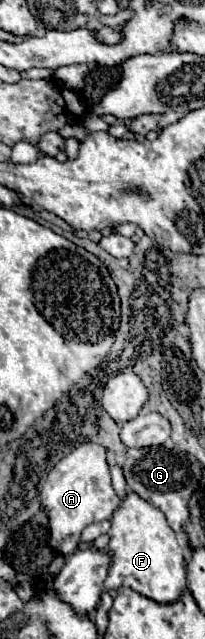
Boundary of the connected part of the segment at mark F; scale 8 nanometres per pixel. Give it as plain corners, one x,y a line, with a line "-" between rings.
127,491
121,505
113,513
113,525
107,535
109,545
105,551
111,557
109,575
105,579
107,591
127,585
157,603
173,603
181,597
187,587
183,549
179,547
173,529
167,525
165,515
155,505
137,493

